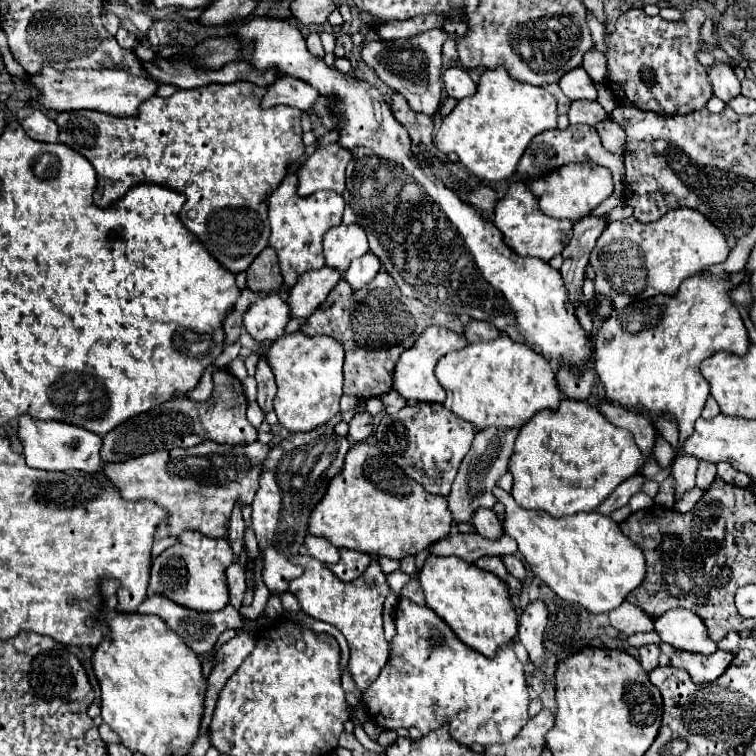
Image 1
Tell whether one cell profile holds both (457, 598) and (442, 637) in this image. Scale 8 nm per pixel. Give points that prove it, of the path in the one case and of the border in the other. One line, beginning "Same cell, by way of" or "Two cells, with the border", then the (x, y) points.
Two cells, with the border (425, 604), (450, 626), (450, 629), (452, 629), (462, 643), (465, 643), (474, 651), (478, 651), (478, 653), (486, 657), (493, 657)

